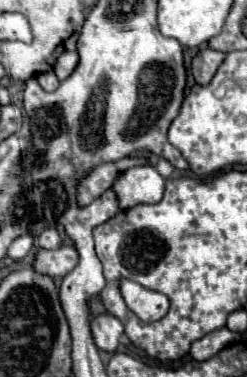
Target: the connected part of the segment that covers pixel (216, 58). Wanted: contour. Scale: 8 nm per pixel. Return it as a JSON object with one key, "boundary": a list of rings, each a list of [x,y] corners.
{"boundary":[[[202,48],[192,60],[192,74],[194,74],[196,82],[208,84],[214,78],[220,64],[224,62],[224,58],[226,58],[224,52],[218,52],[218,50],[212,50],[212,48]]]}

